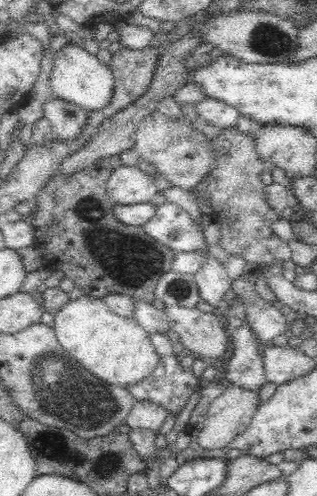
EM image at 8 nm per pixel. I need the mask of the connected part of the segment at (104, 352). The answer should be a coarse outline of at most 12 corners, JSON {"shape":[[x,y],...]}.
{"shape":[[83,295],[55,313],[64,354],[102,382],[142,381],[159,357],[134,319]]}

